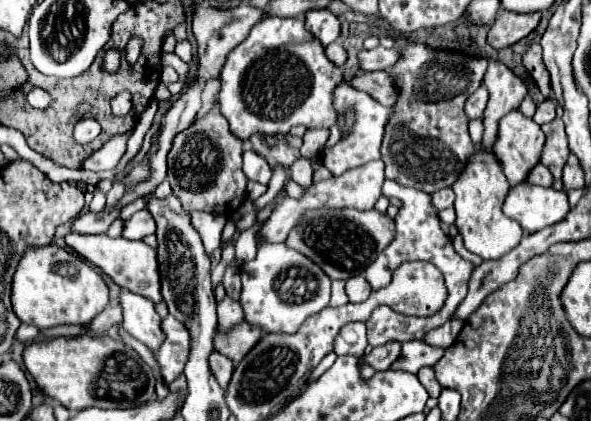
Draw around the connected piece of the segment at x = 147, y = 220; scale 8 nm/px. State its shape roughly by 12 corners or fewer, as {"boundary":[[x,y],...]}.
{"boundary":[[148,210],[124,220],[122,236],[142,240],[156,232],[154,218]]}

